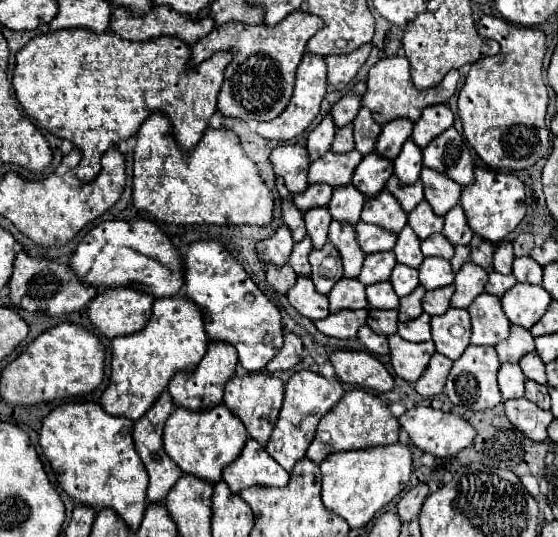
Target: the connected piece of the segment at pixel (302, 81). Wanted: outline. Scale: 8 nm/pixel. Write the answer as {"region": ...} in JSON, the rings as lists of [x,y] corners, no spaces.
{"region":[[[307,53],[297,69],[297,81],[295,81],[295,93],[287,105],[287,109],[277,117],[277,119],[271,119],[271,121],[265,121],[265,123],[259,123],[257,127],[257,133],[265,139],[277,139],[277,141],[289,141],[297,135],[301,135],[311,123],[313,119],[319,115],[319,107],[321,107],[321,101],[327,93],[327,69],[325,69],[325,59],[319,57],[319,55],[311,55]]]}

